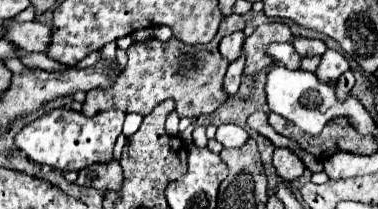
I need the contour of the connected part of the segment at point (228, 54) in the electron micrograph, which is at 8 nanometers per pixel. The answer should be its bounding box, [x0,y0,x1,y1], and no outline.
[220,32,244,62]

